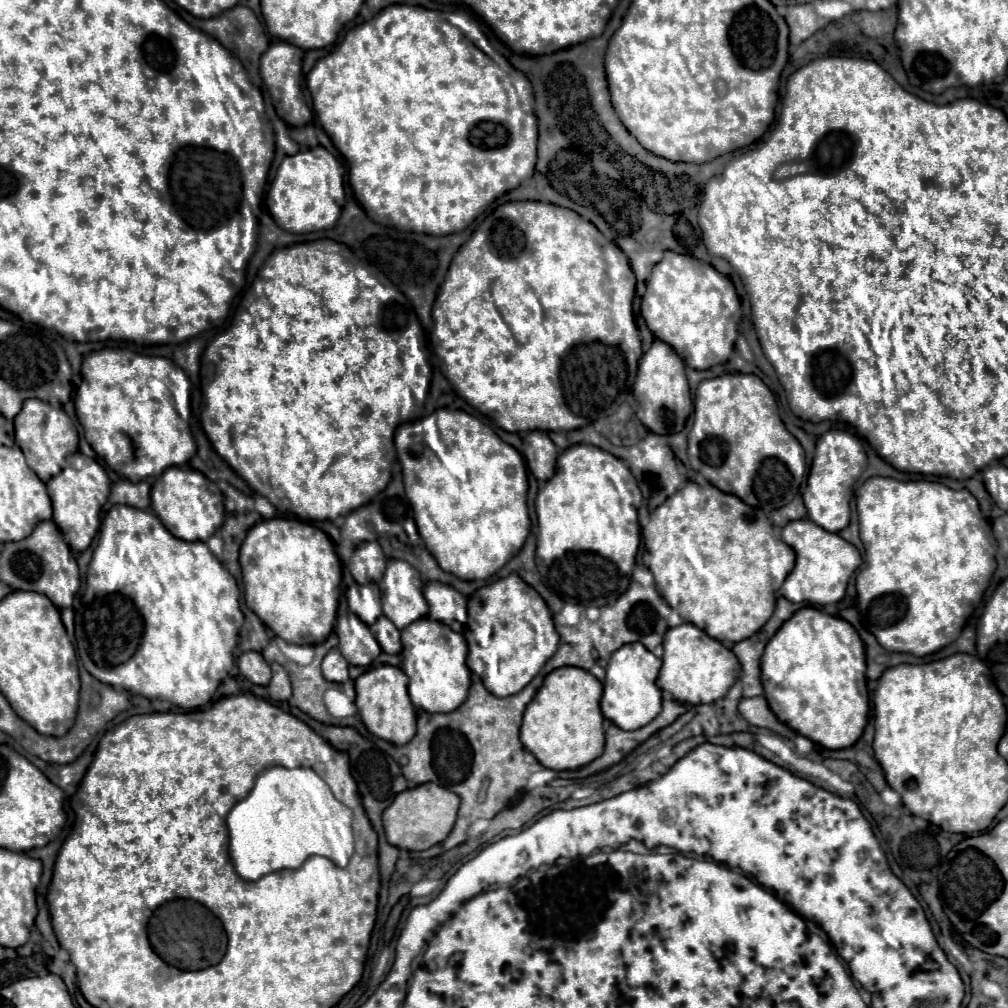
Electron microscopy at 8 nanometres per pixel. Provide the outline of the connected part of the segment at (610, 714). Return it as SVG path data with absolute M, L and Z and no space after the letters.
M624 644L618 648L606 666L604 696L600 700L602 714L622 730L636 730L650 724L658 716L662 704L662 690L656 684L660 668L662 660L648 652L642 644Z

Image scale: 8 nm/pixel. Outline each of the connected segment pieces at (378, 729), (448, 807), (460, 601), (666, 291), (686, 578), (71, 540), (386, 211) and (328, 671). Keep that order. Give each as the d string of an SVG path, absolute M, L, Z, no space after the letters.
M376 664L356 678L356 708L366 728L392 744L406 744L416 734L416 714L408 696L408 676L390 664Z
M420 784L416 788L408 788L396 796L396 800L384 810L384 830L386 838L392 846L402 850L426 850L434 844L440 844L452 830L456 822L456 812L460 806L460 798L438 786L438 784Z
M428 582L424 586L424 598L430 606L428 616L450 626L454 632L462 632L466 624L466 598L452 586L442 582Z
M664 252L664 258L654 266L652 278L646 282L642 316L648 330L676 348L690 368L706 370L714 364L724 364L732 354L742 312L734 282L728 276L688 254Z
M688 482L664 504L660 504L652 512L650 524L642 528L642 562L652 570L658 592L686 622L698 626L720 642L734 644L750 638L766 624L776 604L774 590L782 586L796 562L794 550L770 532L770 522L760 508L752 508L738 496L722 492L712 484L700 486L696 482Z
M70 454L64 470L46 482L48 494L54 506L54 522L60 528L66 544L74 552L82 552L99 532L101 526L100 508L110 494L110 480L100 464L82 454Z
M394 4L376 14L370 22L352 28L324 60L308 74L308 90L314 100L314 112L342 158L354 196L366 214L376 222L402 224L408 232L446 232L454 234L474 222L496 198L520 186L534 172L537 159L538 120L534 116L534 96L524 73L515 69L491 45L479 24L462 12L428 10L420 6Z
M332 648L326 658L322 660L322 672L324 672L324 678L330 680L330 682L348 682L348 662L344 660L344 656L340 654L338 648Z

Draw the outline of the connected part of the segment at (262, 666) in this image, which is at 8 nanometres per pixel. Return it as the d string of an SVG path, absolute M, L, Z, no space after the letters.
M244 652L238 658L238 668L244 678L248 678L252 684L266 686L270 682L270 664L262 658L260 652Z

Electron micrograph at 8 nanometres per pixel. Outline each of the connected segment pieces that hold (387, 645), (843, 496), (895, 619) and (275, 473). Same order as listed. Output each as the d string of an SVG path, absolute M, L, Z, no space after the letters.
M380 616L370 628L372 628L372 634L376 636L380 648L386 654L400 654L400 650L402 650L400 630L386 616Z
M830 430L816 442L814 460L808 474L808 484L802 496L808 516L812 522L822 526L826 532L840 532L850 522L850 496L856 478L866 470L866 454L858 436Z
M874 476L874 478L868 478L856 490L856 506L858 506L858 520L860 520L860 540L864 544L863 564L856 573L856 606L860 610L864 626L890 652L908 652L914 656L926 656L954 642L960 636L974 608L980 604L996 568L997 544L992 536L991 524L983 517L976 498L968 490L952 490L940 482L926 482L926 480L906 480L904 482L904 480Z
M316 240L274 250L264 262L262 270L258 272L258 278L243 296L236 310L236 316L232 318L232 326L226 332L222 332L216 340L212 340L210 346L204 350L200 366L202 392L206 400L201 415L202 427L210 438L216 454L224 458L230 464L230 468L250 484L255 494L268 498L280 512L292 512L304 520L336 520L338 516L348 514L360 508L362 504L370 502L390 482L392 462L396 460L394 448L396 426L403 421L412 421L415 411L425 403L432 372L421 334L418 333L422 328L419 324L414 324L416 316L412 314L408 298L394 285L376 280L377 277L372 273L370 266L361 260L356 260L354 254L348 250L348 246L334 240Z

